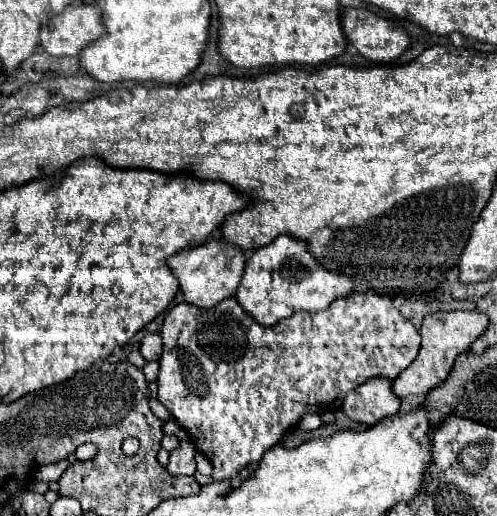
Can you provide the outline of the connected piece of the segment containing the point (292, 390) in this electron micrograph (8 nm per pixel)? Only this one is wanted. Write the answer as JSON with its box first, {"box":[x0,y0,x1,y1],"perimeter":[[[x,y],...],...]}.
{"box":[157,291,421,481],"perimeter":[[[353,291],[349,297],[341,297],[335,299],[327,309],[323,311],[297,311],[295,315],[279,321],[273,327],[261,327],[255,319],[251,319],[251,315],[247,315],[239,303],[231,297],[225,299],[223,303],[217,303],[215,307],[211,307],[211,311],[199,311],[199,307],[191,307],[189,303],[179,303],[173,309],[167,311],[163,327],[161,327],[161,337],[163,337],[163,353],[159,359],[159,377],[157,377],[157,387],[159,387],[159,401],[167,407],[167,411],[173,415],[173,419],[189,433],[191,443],[195,445],[197,451],[201,451],[211,463],[213,463],[213,479],[221,481],[221,479],[229,479],[235,477],[243,467],[259,463],[259,459],[263,457],[265,451],[269,451],[273,445],[277,445],[281,441],[281,437],[285,435],[285,431],[295,429],[301,421],[303,415],[307,413],[323,413],[329,409],[329,405],[335,405],[339,399],[339,405],[343,401],[343,397],[353,391],[355,387],[359,387],[363,381],[371,379],[371,377],[385,377],[385,379],[395,379],[409,363],[415,361],[417,353],[419,353],[419,345],[421,345],[421,335],[419,331],[413,327],[413,323],[409,319],[405,319],[399,309],[393,307],[393,301],[389,295],[377,295],[373,291]]]}

